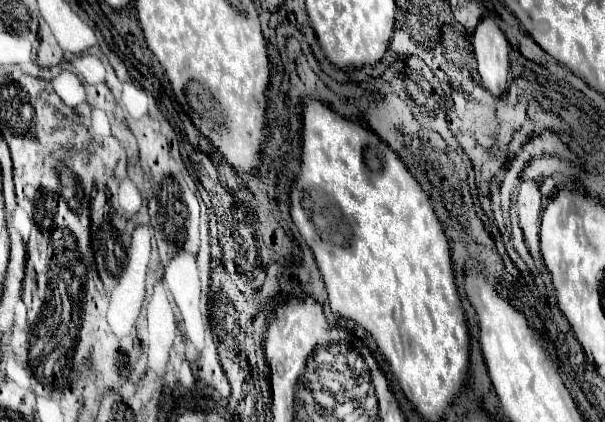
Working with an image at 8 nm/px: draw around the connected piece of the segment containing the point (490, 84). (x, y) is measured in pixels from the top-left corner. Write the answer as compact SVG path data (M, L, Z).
M483 18L473 34L475 58L483 88L501 96L509 80L509 42L493 18Z

